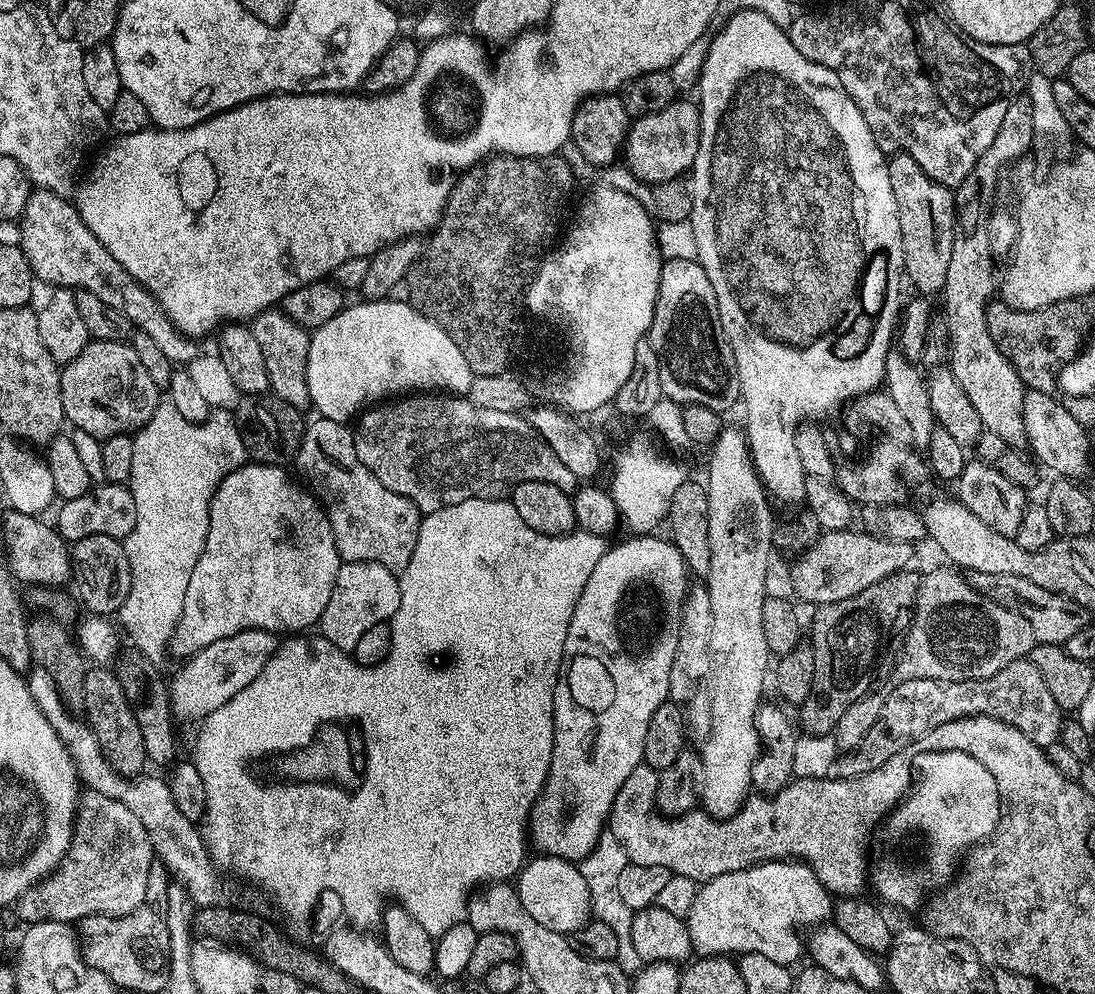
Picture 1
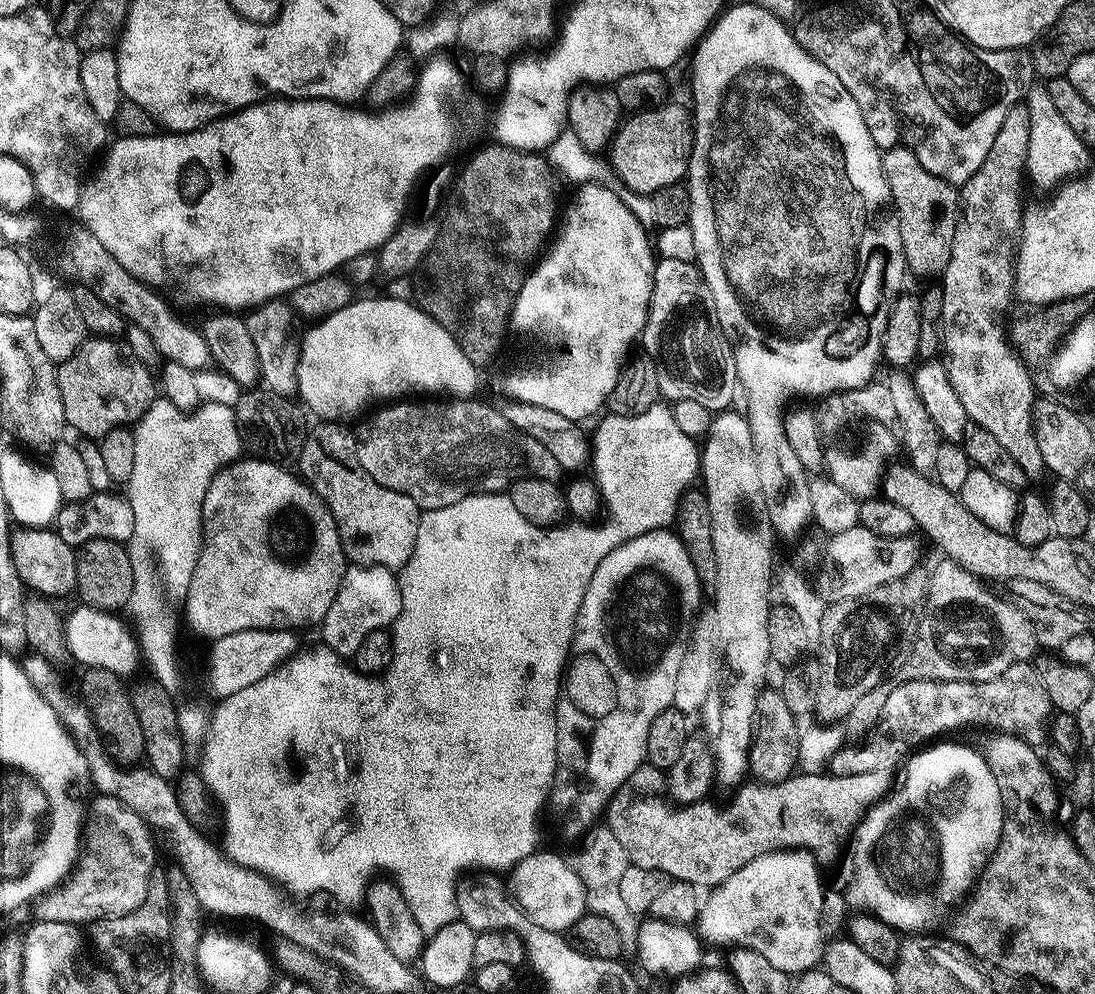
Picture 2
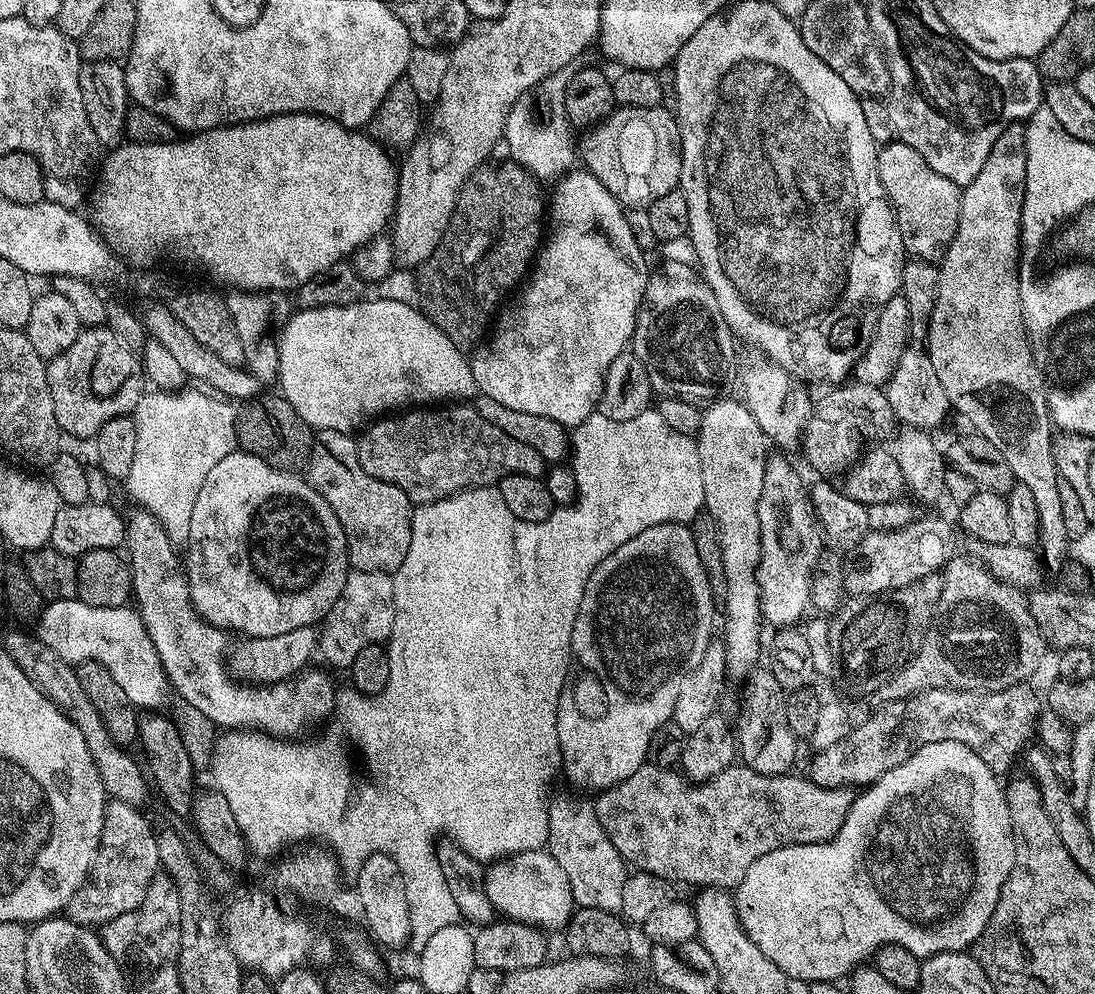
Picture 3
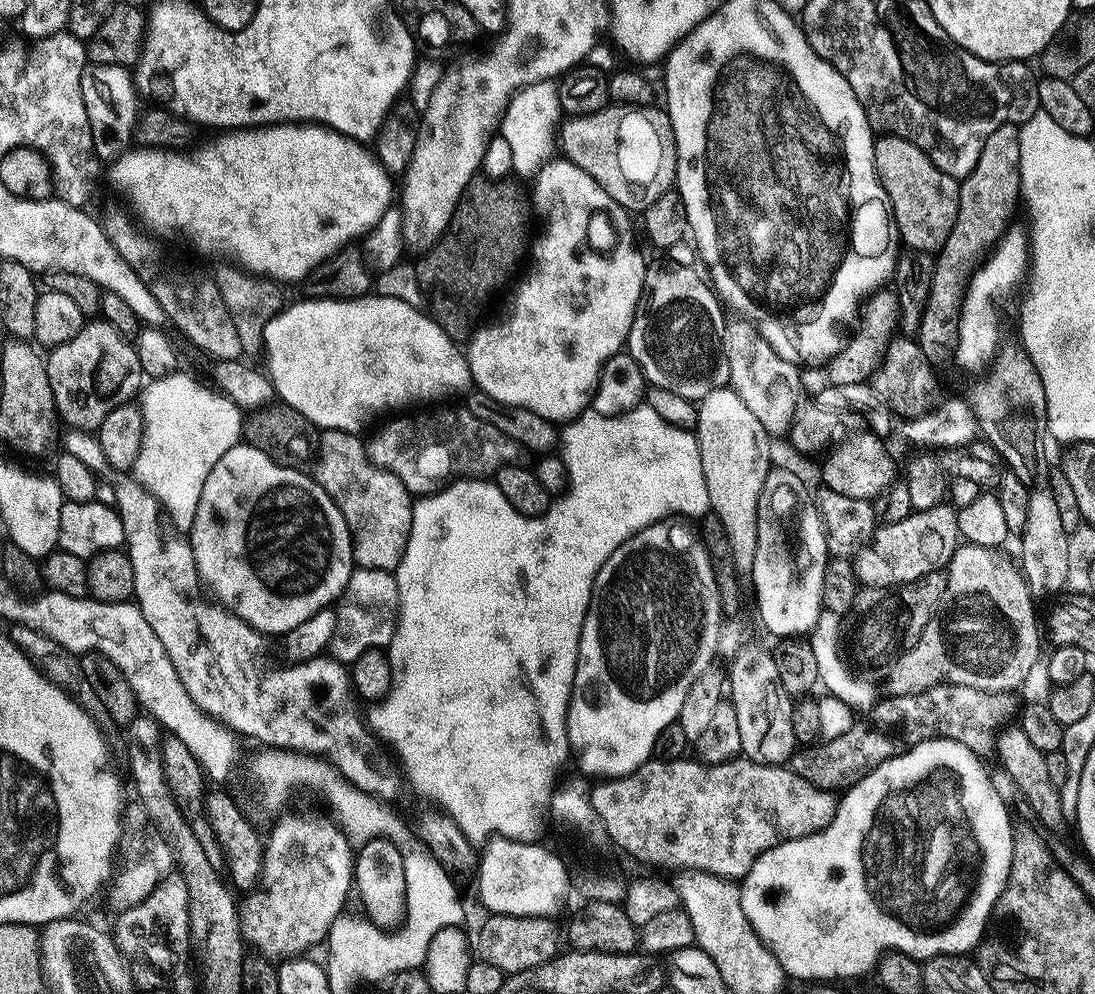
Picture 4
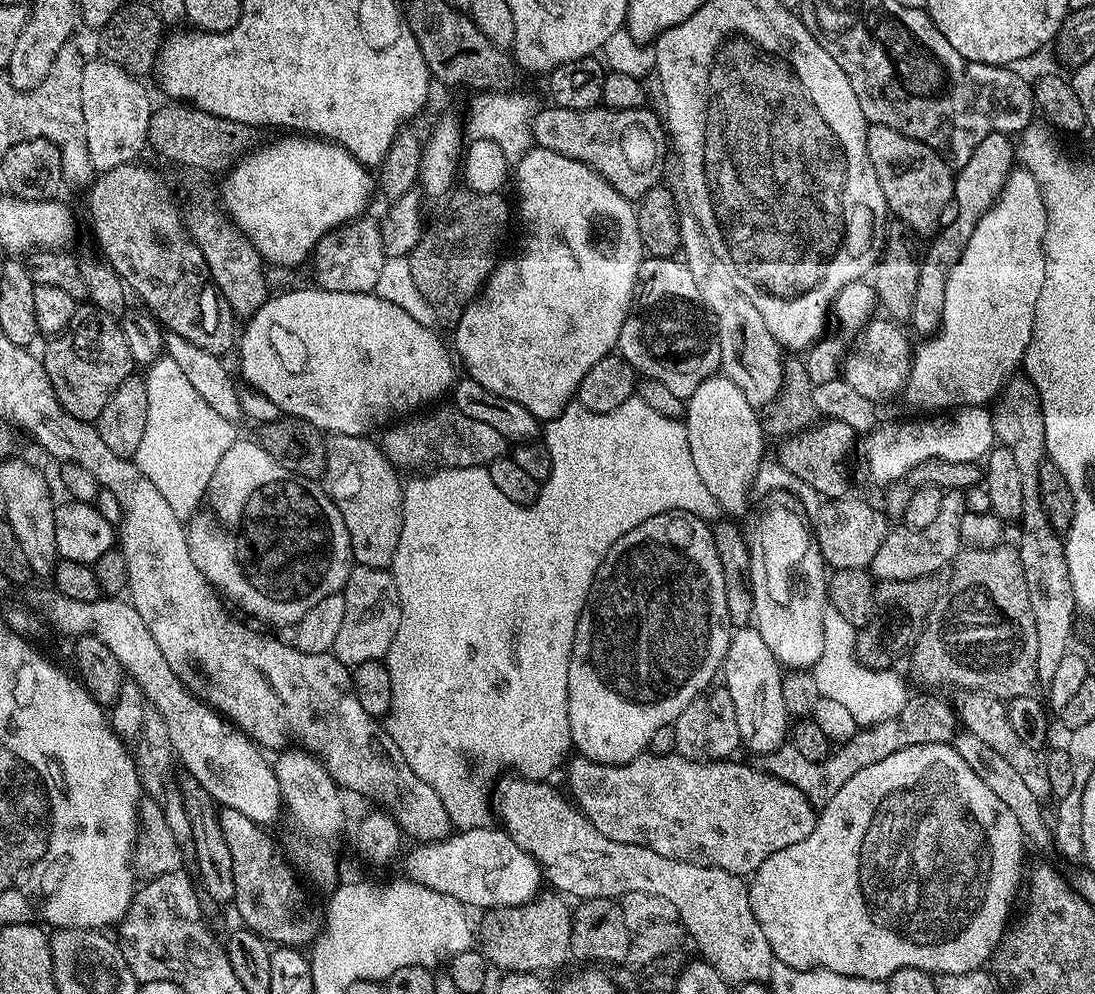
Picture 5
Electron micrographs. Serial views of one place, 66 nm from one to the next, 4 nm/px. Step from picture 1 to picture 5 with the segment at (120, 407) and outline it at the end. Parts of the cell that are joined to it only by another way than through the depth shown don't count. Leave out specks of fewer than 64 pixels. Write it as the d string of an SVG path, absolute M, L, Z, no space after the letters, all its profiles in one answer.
M97 311L95 315L89 320L81 319L74 331L69 330L55 337L49 343L52 345L48 353L42 356L44 369L60 405L74 418L89 422L99 418L118 386L122 386L122 382L126 382L126 378L134 372L130 346L126 346L120 320L102 311Z

